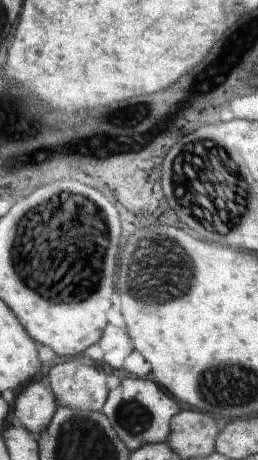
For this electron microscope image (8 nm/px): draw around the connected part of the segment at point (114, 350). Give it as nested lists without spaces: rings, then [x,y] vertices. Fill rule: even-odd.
[[[108,324],[98,342],[104,353],[103,363],[121,370],[124,360],[133,352],[131,339],[126,331]]]

